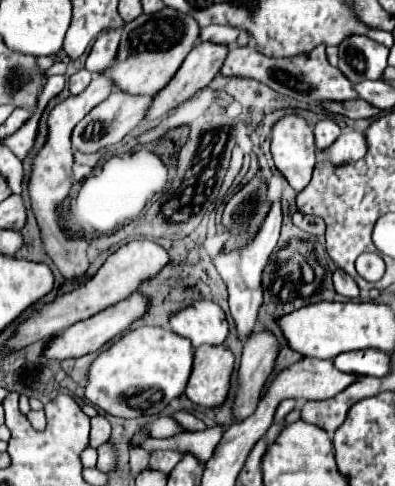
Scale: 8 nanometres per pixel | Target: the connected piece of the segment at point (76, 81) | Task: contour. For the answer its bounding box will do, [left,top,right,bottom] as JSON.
[68,69,90,95]

